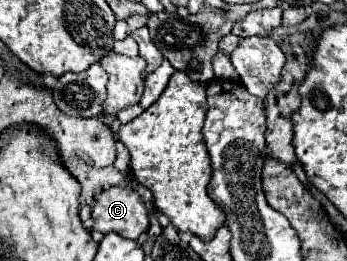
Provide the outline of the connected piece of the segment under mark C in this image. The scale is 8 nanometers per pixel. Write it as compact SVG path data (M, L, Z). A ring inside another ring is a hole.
M105 188L93 202L93 230L101 234L117 232L137 240L149 228L149 218L141 196L133 188Z

